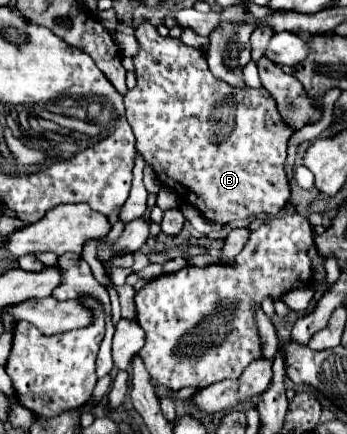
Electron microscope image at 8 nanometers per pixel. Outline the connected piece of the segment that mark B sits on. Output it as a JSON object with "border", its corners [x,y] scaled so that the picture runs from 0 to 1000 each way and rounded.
{"border":[[[409,53],[386,81],[403,94],[403,122],[386,131],[398,196],[357,219],[363,274],[386,302],[392,343],[467,412],[461,422],[617,514],[697,509],[749,491],[801,495],[836,454],[818,371],[841,302],[813,283],[778,214],[761,200],[674,210],[674,200],[628,191],[605,173],[594,127],[576,113],[536,108],[519,90],[455,81],[432,53]]]}

